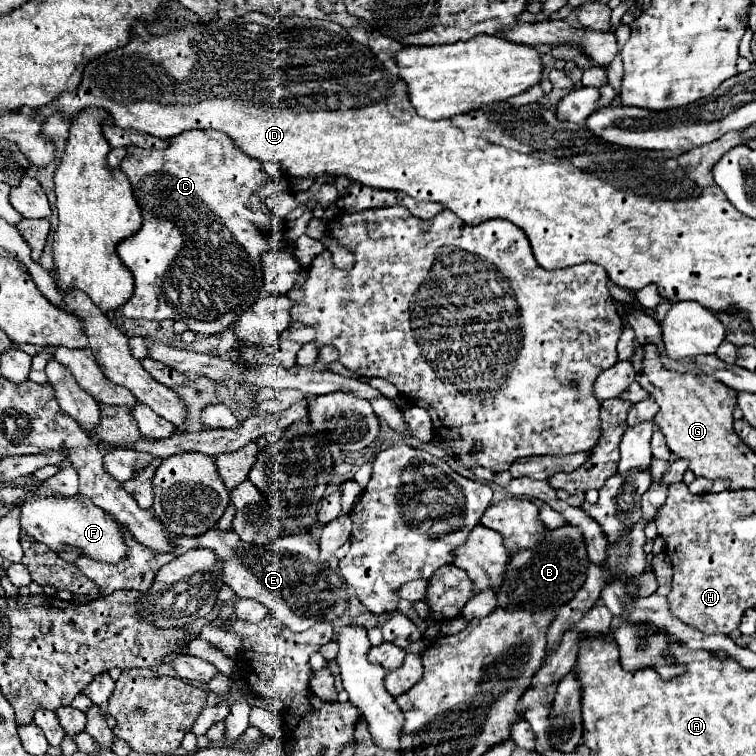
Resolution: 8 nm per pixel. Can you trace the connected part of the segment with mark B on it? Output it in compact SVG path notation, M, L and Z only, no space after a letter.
M565 523L549 531L539 545L531 549L517 551L511 557L511 563L505 573L505 583L497 593L499 607L509 611L527 609L527 611L543 611L543 609L559 609L563 603L569 603L579 587L583 587L587 579L587 567L591 565L587 549L583 545L583 533Z

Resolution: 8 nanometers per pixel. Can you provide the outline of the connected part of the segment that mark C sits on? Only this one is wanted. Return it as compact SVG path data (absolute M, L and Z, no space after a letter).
M199 129L185 131L185 133L169 139L169 147L163 149L163 151L129 147L127 157L121 163L121 171L129 177L135 201L139 203L141 213L143 213L143 227L131 239L121 241L119 247L117 247L117 253L119 253L121 261L129 267L129 271L135 277L135 291L129 297L129 303L123 305L123 315L133 317L133 319L155 319L155 321L173 319L173 321L183 321L183 323L189 325L189 329L193 333L205 335L205 337L225 331L229 325L233 325L239 319L239 315L243 315L243 311L247 311L247 307L251 307L251 303L255 303L261 297L261 291L263 291L263 263L261 263L261 257L263 257L263 253L265 251L284 249L285 244L281 244L285 243L283 235L279 237L271 233L271 231L280 231L283 234L285 230L285 227L283 227L284 222L275 221L271 211L267 211L267 207L265 207L265 199L271 193L277 191L275 181L263 171L261 161L251 159L243 151L239 151L231 143L231 139L227 139L225 133L221 133L221 131L199 131Z

